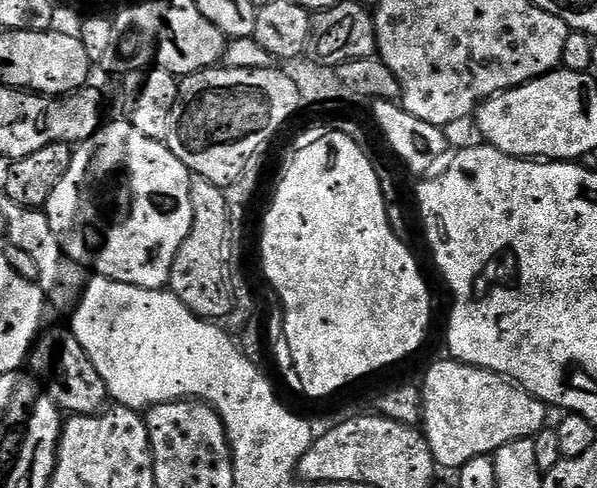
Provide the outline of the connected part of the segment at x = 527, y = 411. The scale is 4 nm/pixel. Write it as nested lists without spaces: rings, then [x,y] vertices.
[[[447,361],[434,363],[429,368],[424,382],[422,381],[424,391],[422,433],[430,444],[437,467],[444,469],[445,466],[453,472],[459,471],[468,461],[476,457],[495,455],[496,450],[502,448],[502,444],[523,438],[535,439],[536,435],[549,425],[549,407],[504,375],[496,374],[492,370],[482,370],[479,366],[467,366],[464,362]]]

